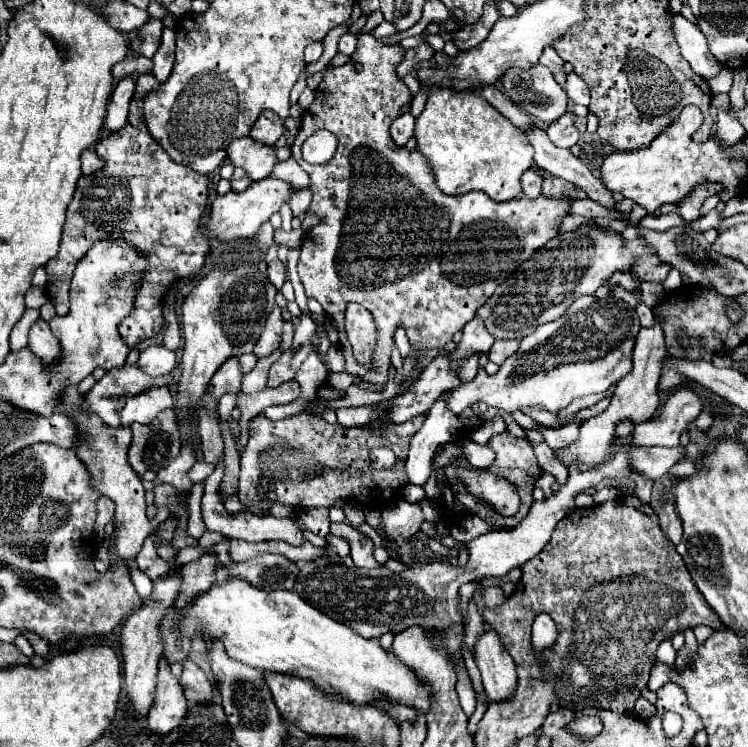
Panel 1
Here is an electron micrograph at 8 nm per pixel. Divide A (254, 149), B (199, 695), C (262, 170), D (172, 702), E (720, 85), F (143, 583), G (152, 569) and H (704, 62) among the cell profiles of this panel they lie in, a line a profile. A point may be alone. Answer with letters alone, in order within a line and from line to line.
A C
B
D
E
F
G
H

